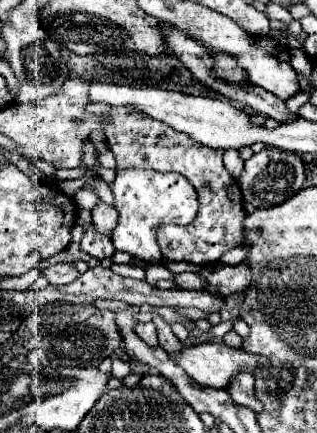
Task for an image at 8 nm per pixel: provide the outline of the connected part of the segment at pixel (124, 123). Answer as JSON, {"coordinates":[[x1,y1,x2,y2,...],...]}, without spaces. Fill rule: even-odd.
{"coordinates":[[88,104,86,112,108,118,108,122,104,122,104,134,112,154,116,156,118,168,142,166,158,172,174,170,194,186,200,202,198,216,194,218,194,222,186,226,164,224,156,230,158,246,164,258,202,266,210,260,220,260,224,252,244,242,242,230,246,212,242,208,242,194,238,182,226,172,222,164,220,148,210,148,196,140,190,140,188,136,182,136,182,132,176,132,168,124,162,124,160,120,154,120,134,108,110,108,104,104]]}

